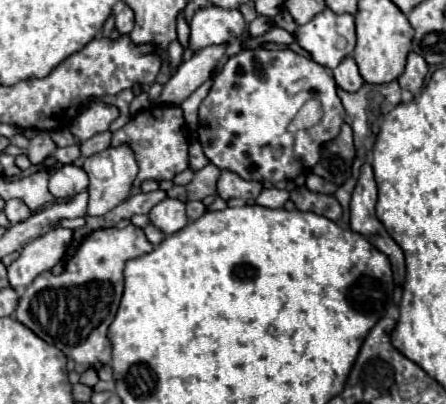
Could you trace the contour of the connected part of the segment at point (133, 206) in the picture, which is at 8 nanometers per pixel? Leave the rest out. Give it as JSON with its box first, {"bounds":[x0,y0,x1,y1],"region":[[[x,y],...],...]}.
{"bounds":[74,190,166,240],"region":[[[154,190],[154,192],[148,192],[148,194],[144,194],[144,192],[134,194],[128,200],[124,200],[118,208],[114,208],[112,212],[108,212],[106,216],[100,216],[100,218],[86,216],[86,226],[80,228],[80,230],[74,230],[74,238],[76,240],[84,240],[94,230],[112,228],[116,222],[120,222],[124,218],[130,220],[134,214],[148,214],[150,208],[156,206],[158,202],[162,202],[164,198],[166,198],[164,190]]]}

